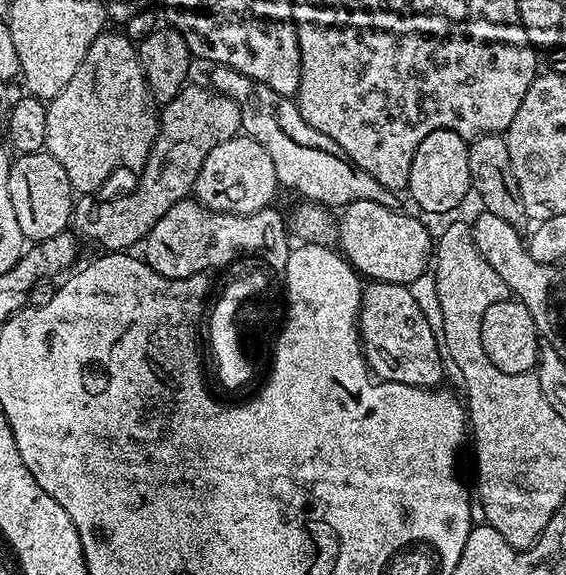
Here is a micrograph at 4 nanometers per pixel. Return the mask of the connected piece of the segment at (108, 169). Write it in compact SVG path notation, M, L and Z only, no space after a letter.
M122 31L100 32L93 46L89 46L81 66L77 66L77 74L69 78L69 86L65 86L65 90L61 90L61 94L54 96L47 104L45 151L61 162L76 193L91 194L87 192L97 191L118 168L142 169L158 133L157 112L151 94L147 91L147 79L143 77L136 45Z

